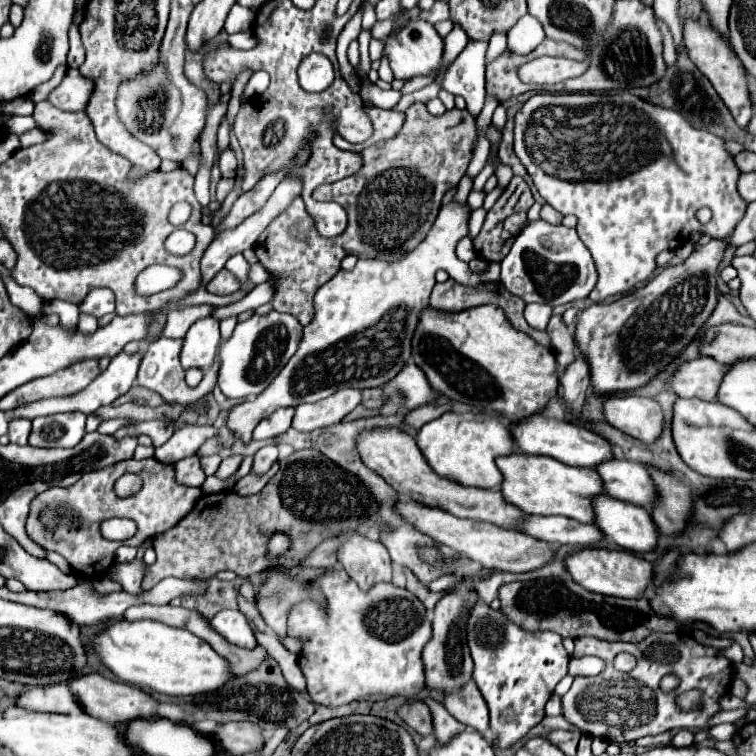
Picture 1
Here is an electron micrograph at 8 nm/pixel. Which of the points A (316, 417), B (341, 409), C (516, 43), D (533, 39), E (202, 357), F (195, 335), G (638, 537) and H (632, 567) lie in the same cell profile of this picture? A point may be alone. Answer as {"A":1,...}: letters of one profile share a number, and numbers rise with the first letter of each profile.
{"A":1,"B":1,"C":2,"D":2,"E":3,"F":3,"G":4,"H":5}

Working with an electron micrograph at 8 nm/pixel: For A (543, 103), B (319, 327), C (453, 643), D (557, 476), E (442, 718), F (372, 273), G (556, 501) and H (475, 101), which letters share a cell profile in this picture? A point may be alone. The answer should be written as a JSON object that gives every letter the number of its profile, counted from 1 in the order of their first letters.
{"A":1,"B":2,"C":3,"D":4,"E":5,"F":2,"G":4,"H":6}

